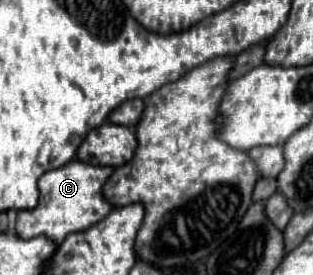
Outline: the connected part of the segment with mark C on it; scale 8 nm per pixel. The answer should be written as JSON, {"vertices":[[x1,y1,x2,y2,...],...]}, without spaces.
{"vertices":[[72,160,64,164,62,168,46,172,38,180,40,188,40,202,34,210,22,210,18,212,16,230,22,238,34,238,46,234,54,242,62,242,70,232,82,232,90,228,92,224,106,218,112,210,112,204,104,198,102,186,110,178,112,168,110,166,92,166,80,160]]}

